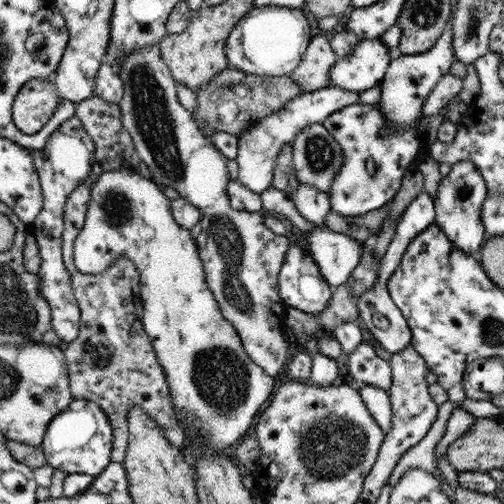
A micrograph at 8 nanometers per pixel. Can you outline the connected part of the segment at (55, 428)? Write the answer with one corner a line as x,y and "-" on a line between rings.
74,399
49,423
41,448
47,465
55,470
68,475
88,474
96,478
112,462
113,441
112,426
99,405
91,400

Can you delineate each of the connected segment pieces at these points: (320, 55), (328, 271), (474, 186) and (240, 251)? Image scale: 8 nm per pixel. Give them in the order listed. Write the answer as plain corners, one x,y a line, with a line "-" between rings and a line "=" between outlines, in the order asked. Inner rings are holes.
329,34
312,36
300,65
289,74
303,92
309,93
331,86
330,70
338,57
332,51
329,39
=
328,228
300,231
307,242
306,251
316,261
320,273
335,288
348,281
358,262
362,260
361,241
332,232
=
462,160
451,166
450,173
443,177
439,183
438,193
433,197
436,216
434,223
442,228
448,240
454,242
454,246
458,246
458,250
464,250
466,254
476,258
480,257
482,244
486,240
482,224
482,204
487,191
486,181
474,168
474,163
=
148,45
132,50
131,54
121,56
117,73
122,79
124,96
119,107
122,111
122,125
134,141
136,152
152,172
152,180
165,188
171,186
178,191
180,198
200,209
200,221
190,229
196,242
199,257
202,259
208,288
212,291
222,316
238,332
246,354
252,362
262,367
268,376
274,377
278,370
288,364
295,348
283,336
286,328
288,306
280,298
278,273
288,252
290,242
286,235
276,235
264,225
264,211
250,212
234,210
229,204
227,184
230,182
227,158
214,146
213,141
201,133
196,126
193,114
182,107
178,100
176,82
168,66
163,62
158,45

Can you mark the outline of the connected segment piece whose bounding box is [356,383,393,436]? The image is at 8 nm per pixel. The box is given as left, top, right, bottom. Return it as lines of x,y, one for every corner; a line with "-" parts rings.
357,383
356,386
371,416
375,418
376,423
382,428
385,436
388,435
392,427
393,416
389,394
382,388
368,386
368,384

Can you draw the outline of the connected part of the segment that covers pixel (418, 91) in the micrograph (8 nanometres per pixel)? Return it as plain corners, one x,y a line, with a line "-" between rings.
448,22
440,38
430,47
430,50
421,54
414,55
395,55
392,58
388,69
385,72
384,78
380,82
380,102
378,107
386,121
392,121
392,124
386,124
380,130
380,134
386,135
396,131
402,131
406,125
419,121
422,113
422,105
426,101
426,97
430,91
436,86
436,83
442,76
450,72
450,67
454,62
457,62
455,51
452,48
452,23

